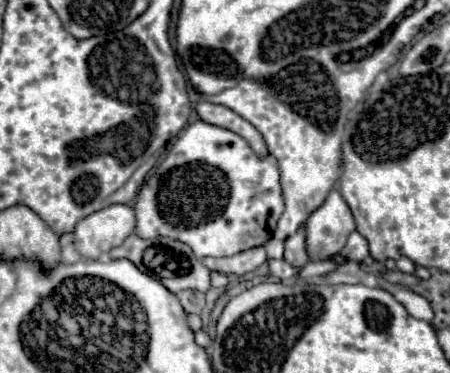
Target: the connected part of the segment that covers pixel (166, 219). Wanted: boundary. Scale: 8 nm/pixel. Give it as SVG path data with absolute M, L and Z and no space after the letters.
M198 119L180 133L156 175L150 175L142 185L136 235L182 241L192 247L198 259L232 257L264 245L272 237L282 211L278 161L272 155L260 159L240 135Z

